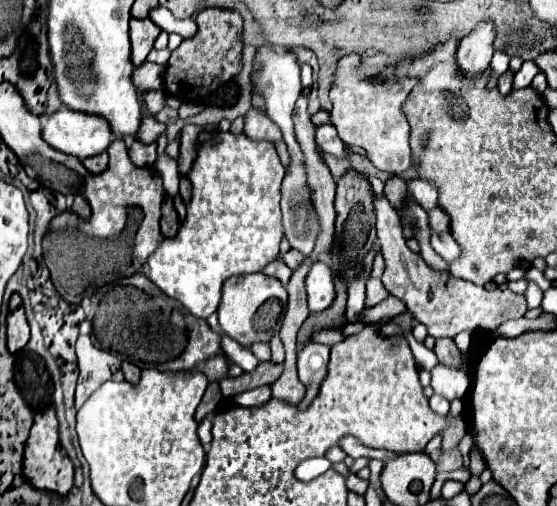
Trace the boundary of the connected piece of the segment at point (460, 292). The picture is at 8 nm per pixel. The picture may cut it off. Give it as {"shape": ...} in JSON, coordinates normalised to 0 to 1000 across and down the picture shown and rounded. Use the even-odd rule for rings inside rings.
{"shape":[[[673,393],[673,421],[677,421],[677,476],[684,484],[684,500],[688,500],[688,512],[691,512],[691,540],[688,540],[684,555],[688,555],[691,571],[698,579],[706,579],[709,587],[716,587],[731,603],[731,611],[745,623],[745,630],[756,634],[767,646],[770,662],[788,670],[788,666],[817,666],[828,654],[856,654],[856,650],[889,654],[899,638],[907,638],[914,630],[935,630],[943,623],[946,599],[943,599],[939,583],[928,583],[914,571],[896,571],[896,567],[885,571],[885,575],[874,575],[871,567],[856,567],[846,555],[813,547],[806,536],[781,536],[777,528],[770,528],[756,512],[752,500],[741,500],[727,484],[727,468],[720,460],[713,417],[706,413],[706,405],[695,393]]]}

